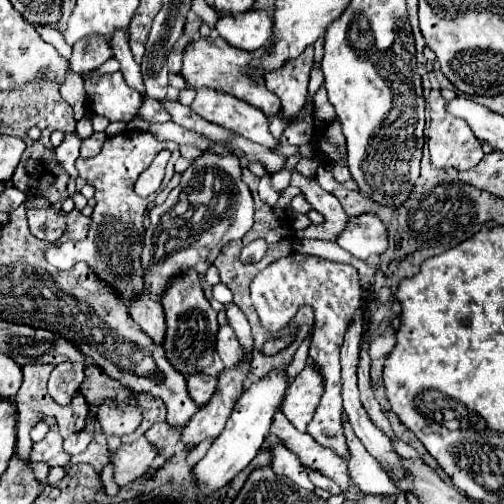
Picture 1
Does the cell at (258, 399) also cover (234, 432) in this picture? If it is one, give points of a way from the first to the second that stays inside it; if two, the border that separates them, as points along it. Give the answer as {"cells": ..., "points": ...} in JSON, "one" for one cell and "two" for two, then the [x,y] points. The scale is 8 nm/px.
{"cells":"one","points":[[250,416]]}

